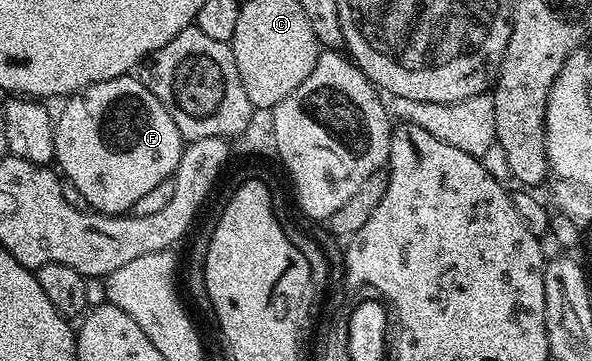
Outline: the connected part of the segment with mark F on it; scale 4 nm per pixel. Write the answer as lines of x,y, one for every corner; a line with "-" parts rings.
123,74
113,80
93,82
85,89
66,99
63,111
57,114
55,124
55,157
62,177
75,185
90,209
112,216
123,216
134,211
135,202
146,196
157,184
168,181
174,175
183,155
185,139
177,132
173,116
165,112
165,104
141,84
138,77

